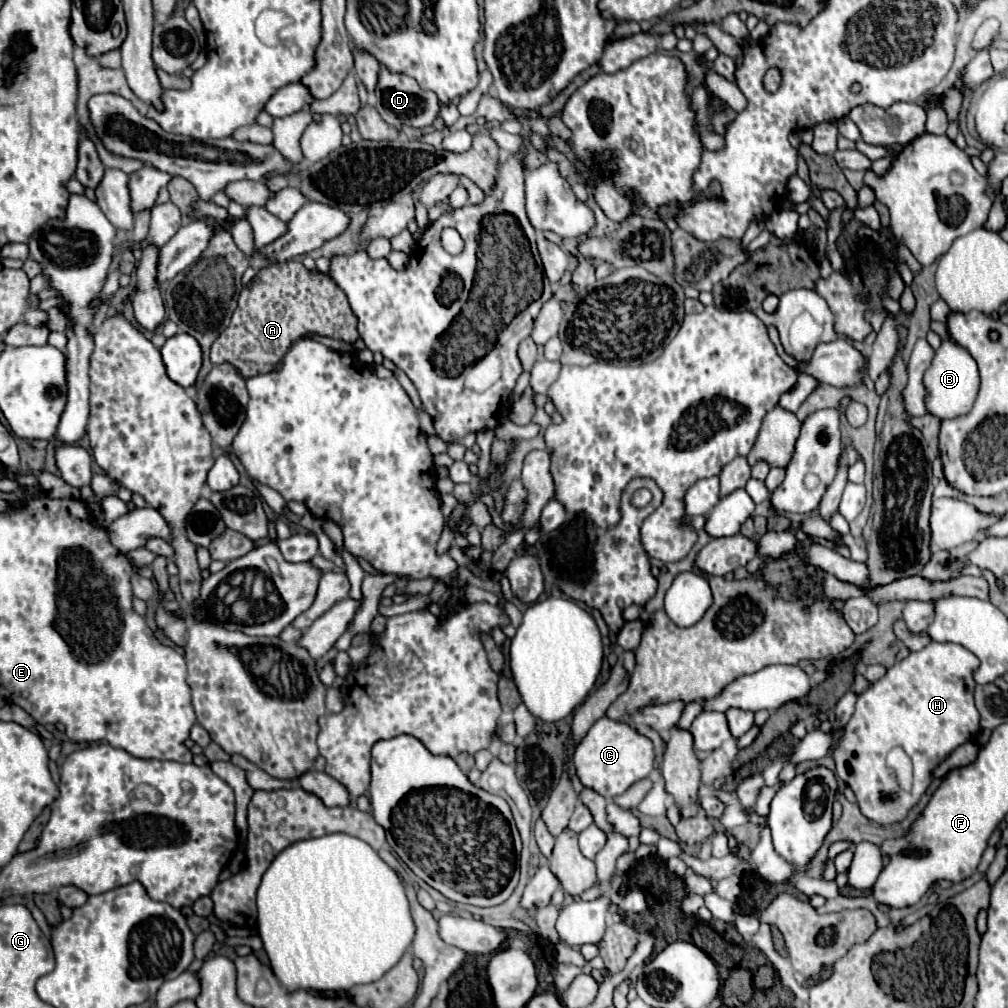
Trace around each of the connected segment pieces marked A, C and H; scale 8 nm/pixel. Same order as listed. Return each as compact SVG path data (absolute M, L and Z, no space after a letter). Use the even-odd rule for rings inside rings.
M300 261L272 263L260 269L254 279L242 289L232 323L212 343L210 361L214 365L232 363L244 379L270 373L284 359L288 349L308 335L330 337L346 343L360 339L356 329L356 315L350 303L332 281L332 277L316 271L310 273Z
M608 717L598 719L584 739L574 749L574 767L580 783L606 799L614 799L624 793L638 779L648 777L654 769L654 749L652 741L630 729L626 723L612 721Z
M932 641L922 651L910 653L892 665L884 677L858 695L856 711L840 741L832 749L836 775L854 791L860 813L876 825L894 825L906 819L920 795L932 783L932 771L950 757L960 745L976 741L980 733L980 715L974 707L972 673L980 661L968 649L956 643ZM902 747L914 763L914 785L910 791L898 787L894 771L886 767L890 749Z

